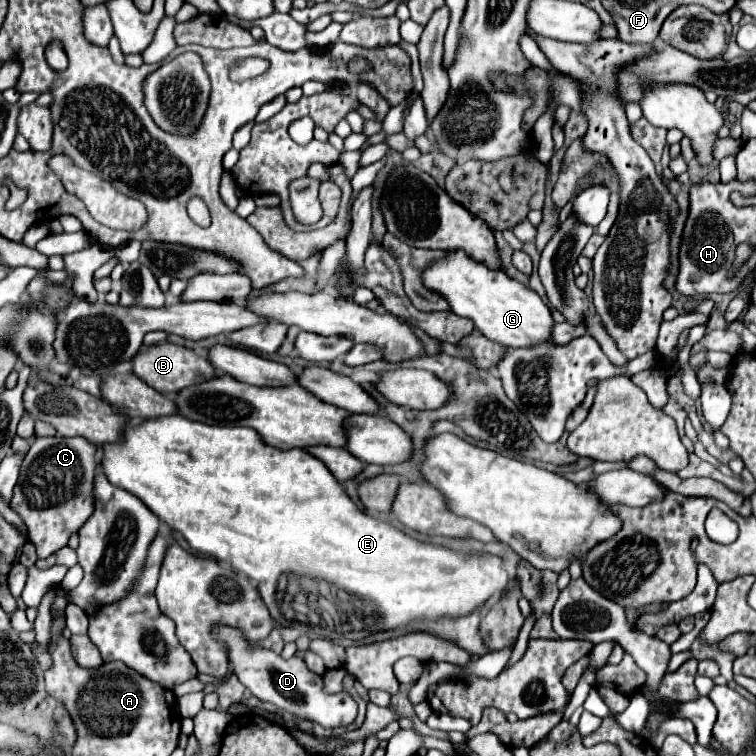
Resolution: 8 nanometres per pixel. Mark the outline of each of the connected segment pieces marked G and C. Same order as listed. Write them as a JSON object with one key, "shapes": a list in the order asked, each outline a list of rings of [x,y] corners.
{"shapes":[[[[448,251],[446,257],[434,259],[422,271],[422,285],[444,297],[452,313],[472,319],[474,327],[490,341],[514,349],[548,343],[554,319],[538,293],[508,277],[502,269],[490,269],[486,263],[474,261],[464,251]]],[[[54,435],[34,439],[22,461],[10,507],[24,519],[38,559],[46,559],[66,547],[70,535],[94,513],[94,475],[96,445],[88,443],[84,437]]]]}

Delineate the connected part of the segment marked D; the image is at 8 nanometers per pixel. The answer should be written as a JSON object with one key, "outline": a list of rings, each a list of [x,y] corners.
{"outline":[[[214,625],[210,633],[212,633],[212,637],[216,641],[224,643],[226,653],[228,653],[228,661],[230,661],[230,667],[232,667],[232,673],[260,701],[272,703],[274,707],[278,707],[284,713],[290,713],[296,719],[316,721],[316,723],[324,725],[326,729],[336,727],[336,725],[348,725],[348,723],[352,723],[356,719],[356,713],[358,713],[356,701],[348,693],[344,693],[344,691],[334,693],[334,695],[326,695],[322,691],[322,677],[312,673],[306,667],[302,657],[294,655],[292,659],[284,661],[274,651],[270,651],[266,647],[260,647],[258,643],[250,643],[238,627]]]}

